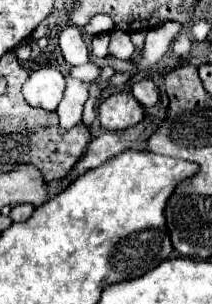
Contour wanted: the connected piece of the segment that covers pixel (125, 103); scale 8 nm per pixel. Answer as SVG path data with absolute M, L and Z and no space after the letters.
M113 93L99 105L101 127L107 131L121 131L127 127L135 127L143 119L143 107L129 93Z

